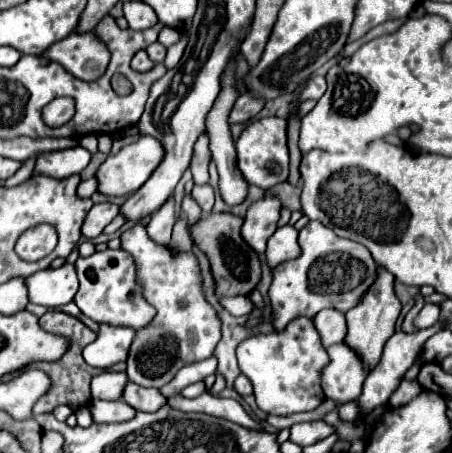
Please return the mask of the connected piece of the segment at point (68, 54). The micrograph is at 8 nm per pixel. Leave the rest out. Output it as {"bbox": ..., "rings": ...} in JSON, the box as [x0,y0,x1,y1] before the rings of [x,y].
{"bbox":[44,31,110,79],"rings":[[[90,31],[90,33],[82,33],[82,35],[72,33],[72,35],[64,37],[60,43],[54,43],[52,47],[48,47],[48,51],[44,51],[44,57],[58,61],[62,67],[68,67],[68,71],[78,79],[98,79],[108,65],[110,53],[108,53],[106,45],[102,41],[98,41],[94,37],[94,33]]]}

